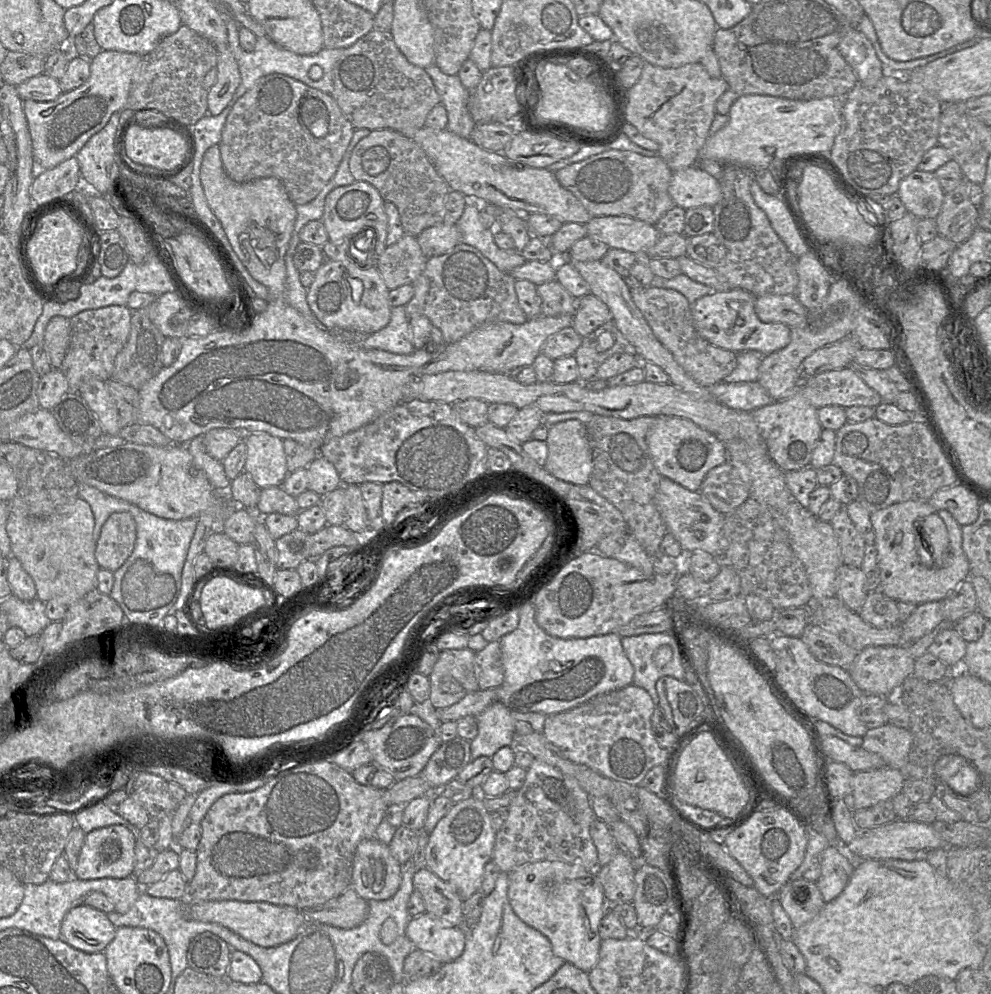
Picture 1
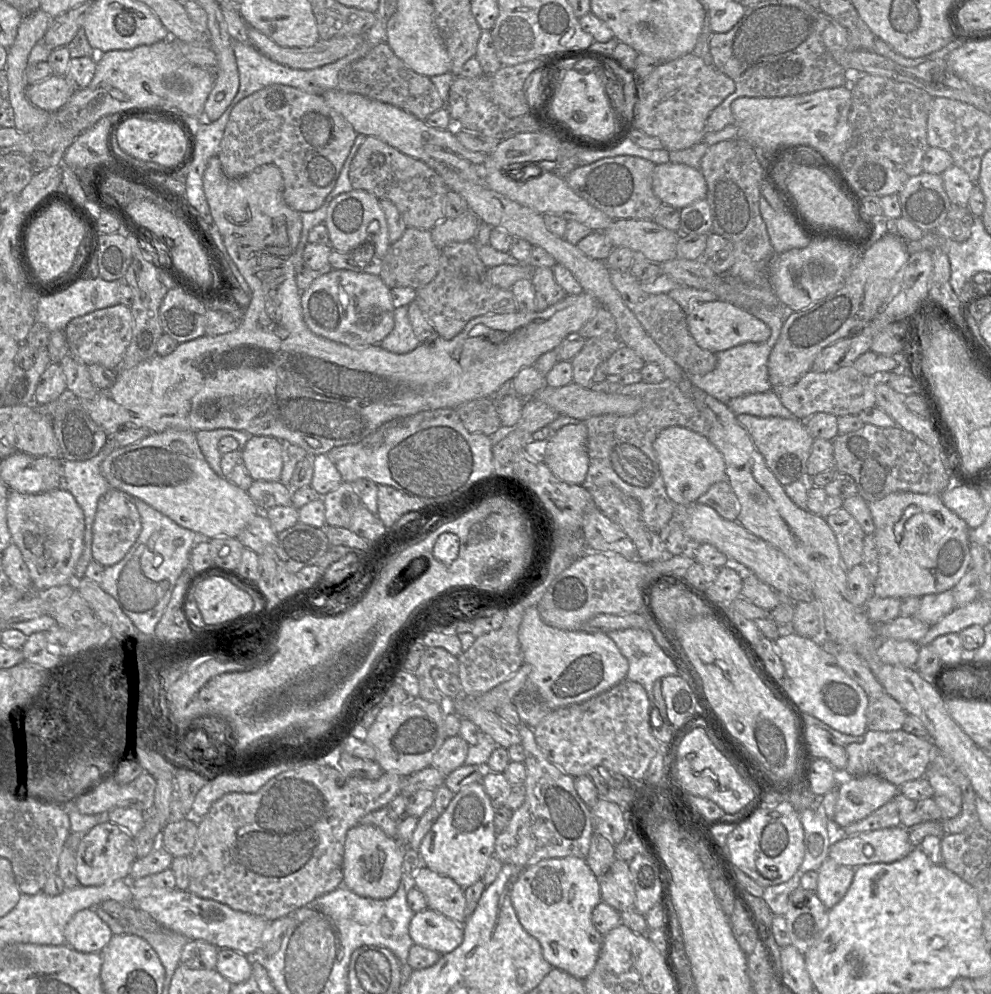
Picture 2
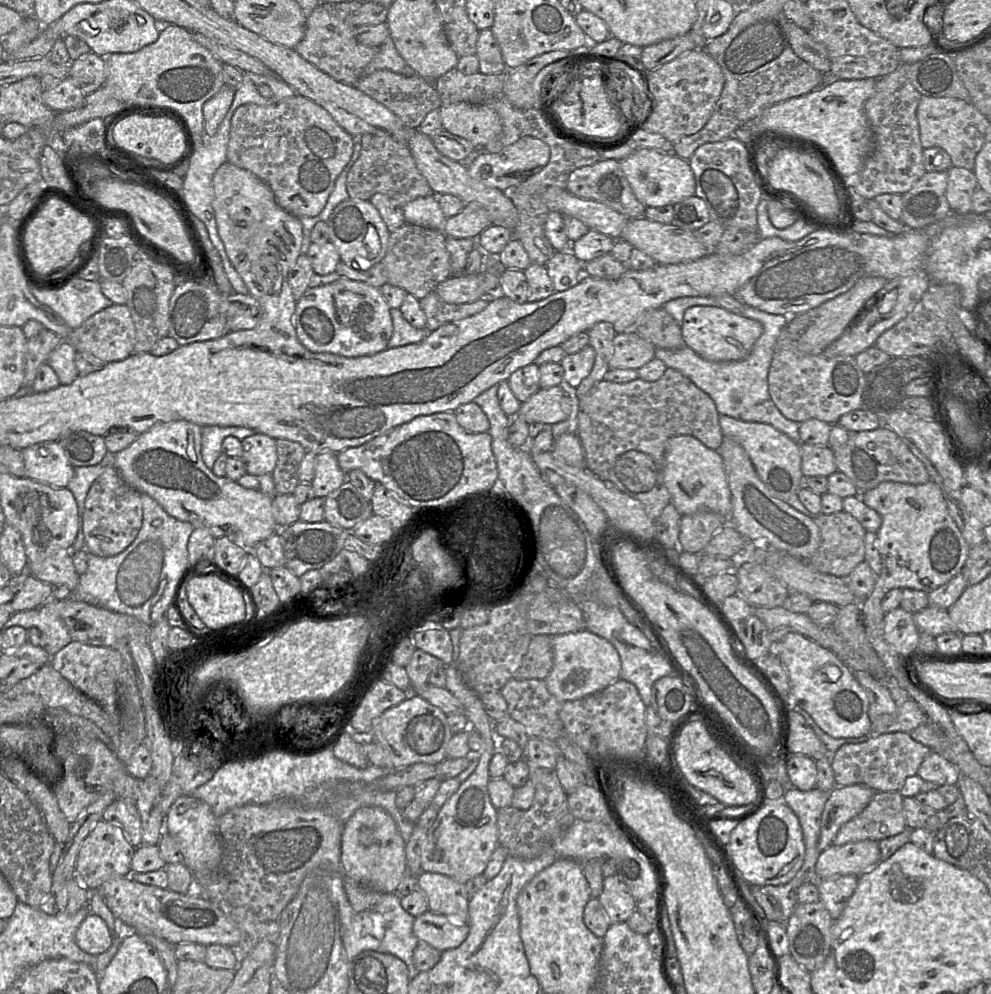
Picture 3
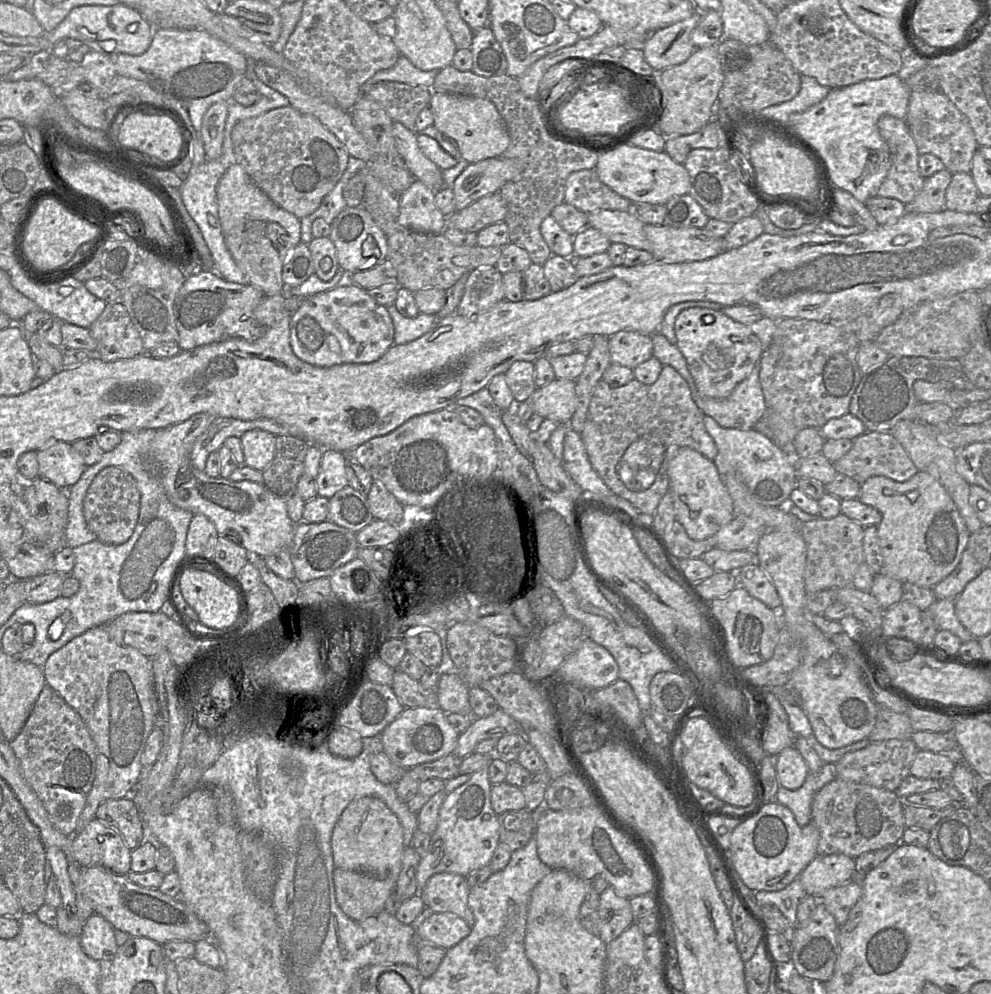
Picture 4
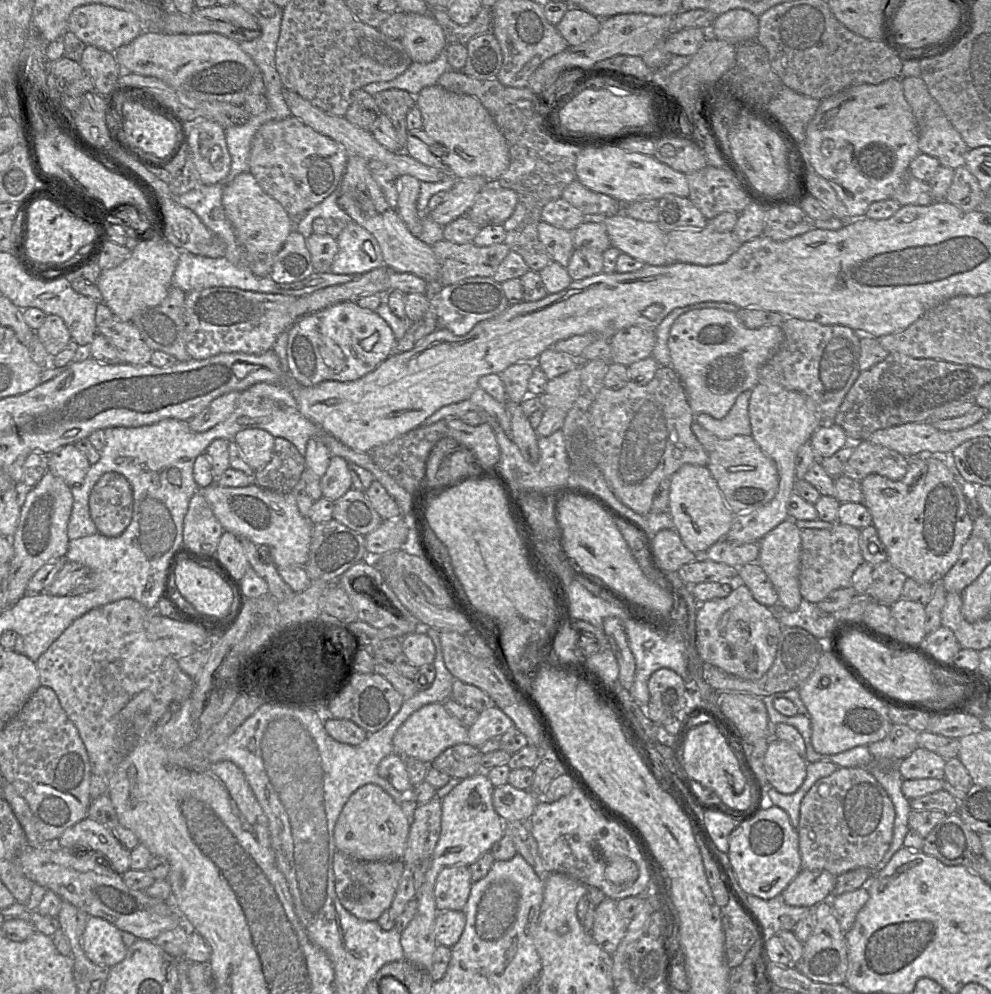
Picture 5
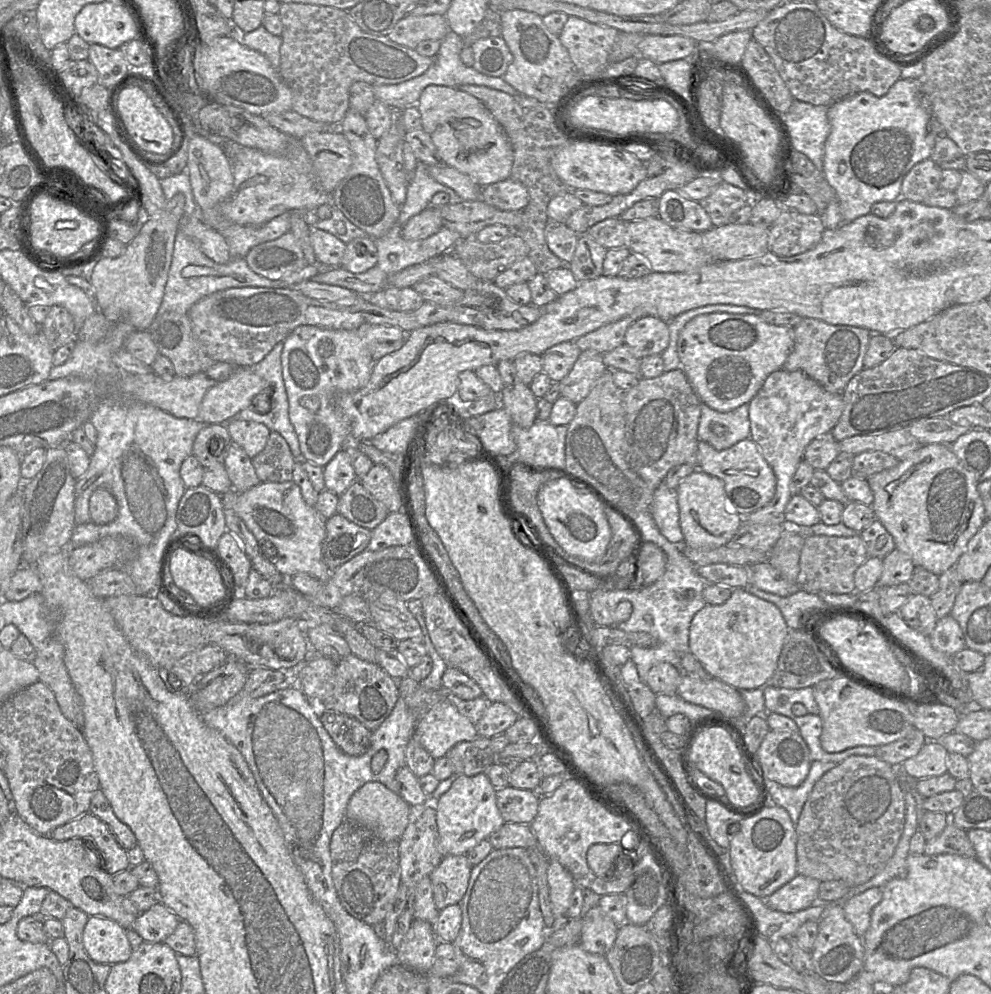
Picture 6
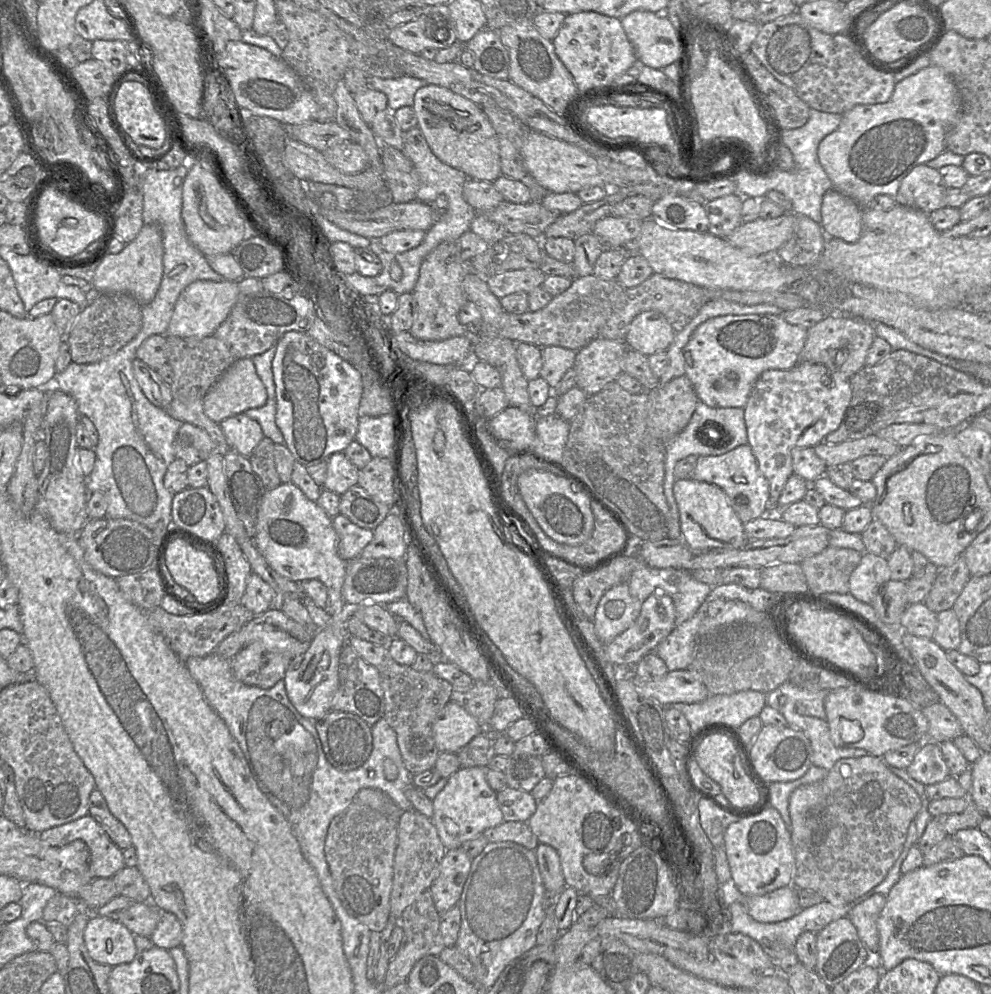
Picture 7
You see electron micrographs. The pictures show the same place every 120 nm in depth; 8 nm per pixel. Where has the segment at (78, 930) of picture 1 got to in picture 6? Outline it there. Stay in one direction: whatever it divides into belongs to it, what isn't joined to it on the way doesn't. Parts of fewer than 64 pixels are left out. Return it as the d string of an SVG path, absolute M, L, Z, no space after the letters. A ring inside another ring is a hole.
M104 916L88 917L82 943L87 955L96 963L113 965L127 961L132 954L126 929Z

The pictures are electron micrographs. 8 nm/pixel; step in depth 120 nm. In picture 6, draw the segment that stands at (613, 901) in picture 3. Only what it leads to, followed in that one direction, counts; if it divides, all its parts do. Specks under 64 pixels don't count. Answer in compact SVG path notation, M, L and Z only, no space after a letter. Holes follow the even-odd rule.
M597 905L582 915L583 927L579 945L587 952L606 955L612 948L619 929Z

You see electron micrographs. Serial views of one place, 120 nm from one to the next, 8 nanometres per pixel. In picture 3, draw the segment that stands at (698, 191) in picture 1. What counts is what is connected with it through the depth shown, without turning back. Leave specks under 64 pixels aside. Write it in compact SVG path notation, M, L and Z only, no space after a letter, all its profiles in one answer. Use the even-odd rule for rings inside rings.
M636 148L619 162L634 195L645 207L674 205L695 195L695 178L688 160L684 160L673 153Z

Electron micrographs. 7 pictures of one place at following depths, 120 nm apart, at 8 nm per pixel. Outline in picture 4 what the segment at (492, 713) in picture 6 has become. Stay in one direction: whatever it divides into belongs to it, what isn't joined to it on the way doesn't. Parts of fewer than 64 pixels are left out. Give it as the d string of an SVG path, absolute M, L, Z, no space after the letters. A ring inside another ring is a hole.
M499 708L492 715L473 719L470 726L460 733L454 754L464 758L471 754L482 740L499 739L504 735L515 733L522 733L522 728L511 716Z

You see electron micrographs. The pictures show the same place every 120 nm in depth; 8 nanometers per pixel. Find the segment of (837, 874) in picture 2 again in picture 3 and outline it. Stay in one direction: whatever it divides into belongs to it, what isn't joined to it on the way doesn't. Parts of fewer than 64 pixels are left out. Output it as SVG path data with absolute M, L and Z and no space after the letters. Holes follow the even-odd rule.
M833 875L817 880L819 901L823 903L833 921L841 915L857 885L856 875Z

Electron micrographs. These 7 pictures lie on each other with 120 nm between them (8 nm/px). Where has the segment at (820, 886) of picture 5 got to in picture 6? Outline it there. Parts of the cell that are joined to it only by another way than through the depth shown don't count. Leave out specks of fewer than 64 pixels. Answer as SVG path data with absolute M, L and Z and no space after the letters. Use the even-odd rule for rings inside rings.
M797 874L769 896L765 903L769 908L784 913L807 909L818 902L820 884L817 879Z

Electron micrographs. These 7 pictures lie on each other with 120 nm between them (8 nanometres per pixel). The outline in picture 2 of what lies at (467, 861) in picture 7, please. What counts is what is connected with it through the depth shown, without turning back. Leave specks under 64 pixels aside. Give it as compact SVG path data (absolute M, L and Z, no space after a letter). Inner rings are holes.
M422 866L415 878L415 887L426 897L428 908L462 925L466 920L464 889L453 879Z

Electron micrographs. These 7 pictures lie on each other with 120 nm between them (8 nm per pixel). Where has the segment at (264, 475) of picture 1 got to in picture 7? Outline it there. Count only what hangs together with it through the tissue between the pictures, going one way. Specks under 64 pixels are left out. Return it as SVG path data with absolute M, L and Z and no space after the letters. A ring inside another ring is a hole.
M243 414L226 418L219 423L230 449L249 457L265 437L261 425Z

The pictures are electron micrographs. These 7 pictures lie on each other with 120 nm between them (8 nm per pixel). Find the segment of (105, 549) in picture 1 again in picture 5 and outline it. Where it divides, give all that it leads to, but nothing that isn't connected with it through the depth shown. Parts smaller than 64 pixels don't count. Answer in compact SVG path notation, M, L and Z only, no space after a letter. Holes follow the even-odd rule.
M106 472L93 486L88 505L98 533L117 537L125 531L132 519L131 486L123 475Z

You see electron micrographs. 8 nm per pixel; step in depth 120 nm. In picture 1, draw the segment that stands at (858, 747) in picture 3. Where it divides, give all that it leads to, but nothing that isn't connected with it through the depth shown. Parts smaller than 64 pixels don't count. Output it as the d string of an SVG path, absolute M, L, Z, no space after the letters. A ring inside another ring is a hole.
M886 723L868 729L863 738L861 747L880 755L886 767L905 771L913 743L913 734L909 729Z

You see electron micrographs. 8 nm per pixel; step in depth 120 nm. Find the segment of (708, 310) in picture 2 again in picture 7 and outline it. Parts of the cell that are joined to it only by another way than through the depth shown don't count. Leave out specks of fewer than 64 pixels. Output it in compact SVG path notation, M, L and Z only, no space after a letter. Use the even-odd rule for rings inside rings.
M759 314L725 315L709 319L703 324L701 324L694 331L690 340L684 347L683 356L684 356L685 375L688 378L688 380L691 382L699 401L703 402L707 406L712 408L744 408L755 382L763 372L767 370L789 370L800 362L800 353L804 347L807 338L807 331L808 329L804 327L791 325L787 323L784 319L782 319L778 315L759 315Z

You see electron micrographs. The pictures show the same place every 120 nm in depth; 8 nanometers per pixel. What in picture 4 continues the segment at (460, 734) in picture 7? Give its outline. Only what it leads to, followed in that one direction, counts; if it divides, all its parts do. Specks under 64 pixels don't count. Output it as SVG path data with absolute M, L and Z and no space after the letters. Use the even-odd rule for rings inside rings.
M439 707L404 708L380 733L383 751L402 769L410 769L454 753L459 735L447 721L446 713Z

